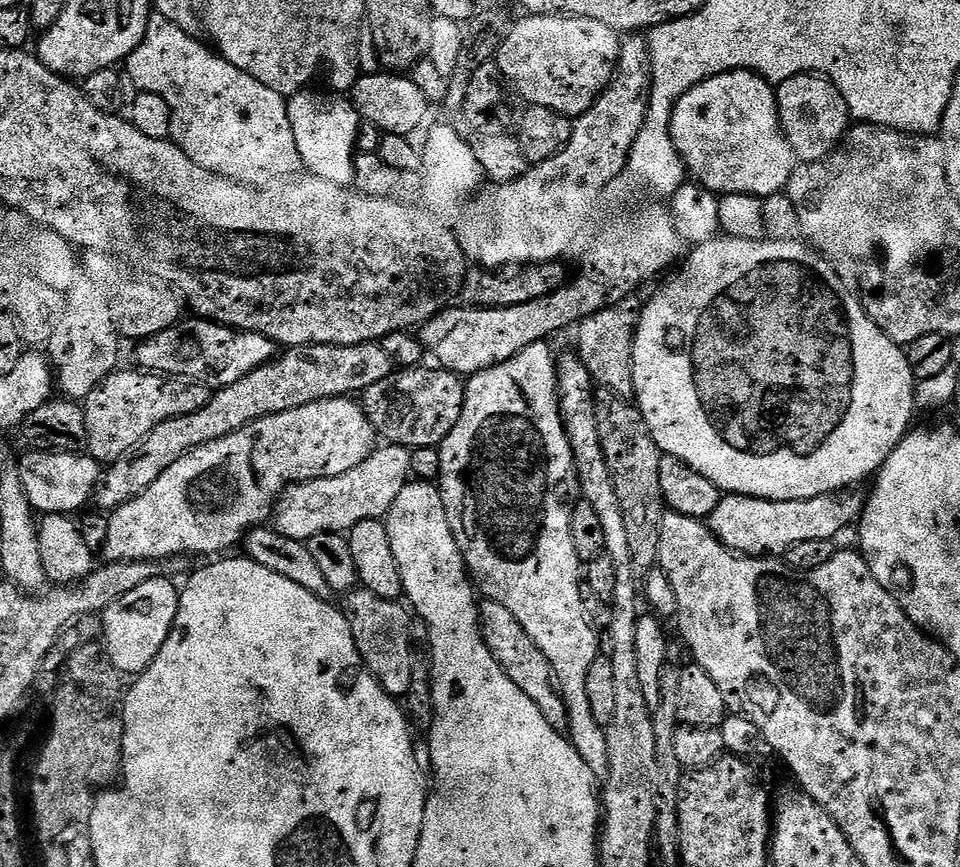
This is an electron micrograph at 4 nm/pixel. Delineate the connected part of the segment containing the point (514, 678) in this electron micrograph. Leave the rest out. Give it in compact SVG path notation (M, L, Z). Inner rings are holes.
M485 599L480 604L480 629L484 635L484 645L488 647L493 658L504 667L510 682L514 682L514 686L518 686L518 690L522 690L522 694L526 694L526 698L530 698L530 702L534 702L534 706L542 710L542 718L546 718L550 726L554 726L559 732L567 733L568 711L554 683L550 662L546 662L546 654L542 654L538 646L534 646L534 638L530 638L530 634L522 630L518 618L514 618L514 614L506 610L506 606Z

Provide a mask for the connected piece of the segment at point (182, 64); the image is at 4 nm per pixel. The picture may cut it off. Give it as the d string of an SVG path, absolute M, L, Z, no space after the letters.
M153 14L142 42L126 61L131 87L163 98L172 115L171 139L198 166L253 186L295 177L302 163L288 121L287 99L238 70L201 40Z

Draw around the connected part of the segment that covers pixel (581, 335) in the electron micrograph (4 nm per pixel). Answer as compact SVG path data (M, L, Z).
M629 298L609 308L598 310L598 314L590 314L575 329L576 348L581 362L592 375L593 381L601 388L609 388L614 394L625 398L635 397L634 342L636 341L636 326L638 323L638 304L635 299Z

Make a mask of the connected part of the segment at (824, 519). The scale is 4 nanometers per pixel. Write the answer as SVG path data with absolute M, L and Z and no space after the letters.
M856 490L805 500L763 500L757 496L724 494L706 523L731 552L744 558L768 558L787 552L790 546L798 546L798 542L815 542L818 538L836 540L847 524L859 521L864 501L865 497Z

